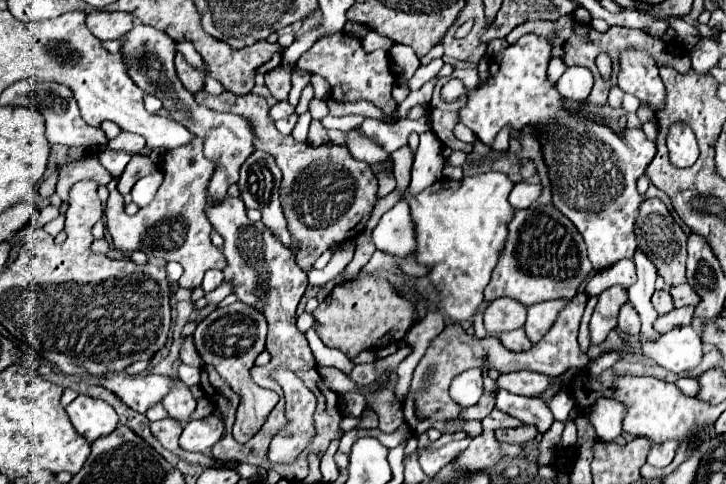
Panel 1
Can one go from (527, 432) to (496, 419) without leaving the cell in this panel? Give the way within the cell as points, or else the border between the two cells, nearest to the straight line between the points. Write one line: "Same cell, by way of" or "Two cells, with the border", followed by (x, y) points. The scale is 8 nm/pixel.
Two cells, with the border (495, 432), (497, 429), (517, 428), (518, 426), (522, 426), (523, 423)

